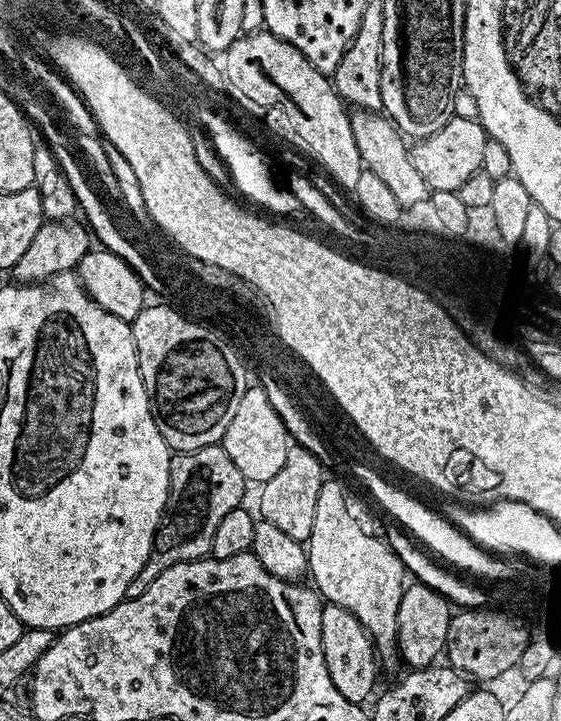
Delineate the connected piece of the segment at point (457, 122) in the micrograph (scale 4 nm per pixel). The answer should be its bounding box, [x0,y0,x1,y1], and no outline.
[410,115,489,192]

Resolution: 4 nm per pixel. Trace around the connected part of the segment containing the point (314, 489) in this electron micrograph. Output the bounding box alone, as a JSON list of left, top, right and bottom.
[259,443,326,542]

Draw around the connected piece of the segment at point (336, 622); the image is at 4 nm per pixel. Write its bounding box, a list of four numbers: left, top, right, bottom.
[322,604,378,705]

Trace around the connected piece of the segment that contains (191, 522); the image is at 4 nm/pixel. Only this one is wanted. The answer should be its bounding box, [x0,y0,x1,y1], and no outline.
[126,443,246,598]

